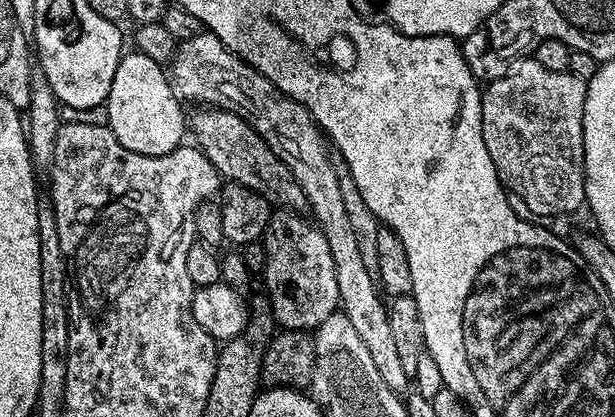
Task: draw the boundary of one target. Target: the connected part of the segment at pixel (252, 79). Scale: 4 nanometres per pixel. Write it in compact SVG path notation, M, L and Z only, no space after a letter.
M205 29L175 46L174 58L168 64L168 78L174 94L183 100L191 99L198 103L194 105L227 111L252 125L252 129L260 133L268 149L272 149L272 153L276 153L276 157L280 157L282 164L290 170L296 185L304 189L309 210L314 210L313 218L320 224L321 233L328 241L328 249L332 249L332 265L336 265L336 289L341 314L352 321L352 326L364 341L376 370L380 372L380 377L384 377L384 385L388 385L388 389L393 391L405 392L408 377L396 350L396 340L392 338L392 328L388 326L387 304L375 278L364 269L355 234L352 233L347 210L344 209L327 140L317 123L306 112L306 107L290 99L284 92L277 91L268 77L246 64L239 55L232 54L218 38Z

